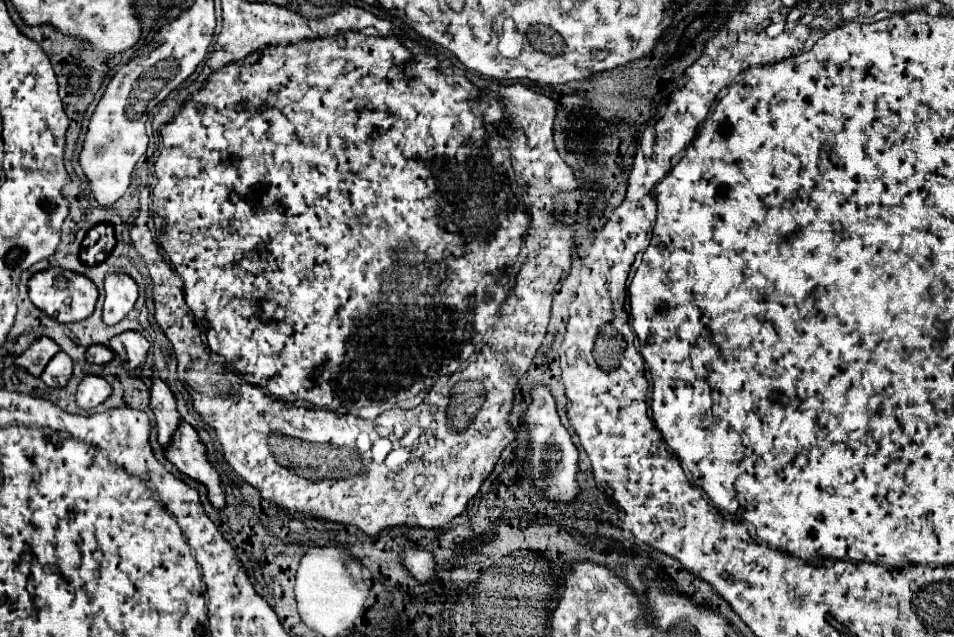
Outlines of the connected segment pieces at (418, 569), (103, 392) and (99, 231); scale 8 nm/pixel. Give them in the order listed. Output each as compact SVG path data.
M410 546L402 552L402 564L418 582L430 582L434 578L434 556L424 550L414 550Z
M88 374L80 380L78 392L76 392L76 404L84 410L96 408L98 404L102 404L110 396L110 392L112 392L112 388L102 376Z
M96 224L84 238L80 248L80 260L86 266L96 266L104 262L116 246L114 226L112 224Z

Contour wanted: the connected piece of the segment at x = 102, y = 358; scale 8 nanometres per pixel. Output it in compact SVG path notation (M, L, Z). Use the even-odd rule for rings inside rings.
M92 344L88 350L86 350L86 360L92 362L92 364L106 364L114 358L114 352L104 346L104 344Z

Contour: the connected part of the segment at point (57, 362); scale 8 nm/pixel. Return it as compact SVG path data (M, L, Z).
M58 352L58 354L48 362L48 366L44 368L44 372L42 372L40 378L42 378L50 388L62 388L62 386L68 384L70 374L72 374L72 360L68 358L68 354Z

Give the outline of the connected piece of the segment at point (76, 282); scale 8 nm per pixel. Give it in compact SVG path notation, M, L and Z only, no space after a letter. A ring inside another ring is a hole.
M48 268L48 270L36 272L28 280L28 292L34 306L44 310L50 318L56 318L58 322L78 322L88 318L94 312L94 306L98 300L98 288L90 278L86 278L84 274L76 274L72 270L64 270L64 268ZM58 276L64 276L68 280L66 288L58 288L58 282L56 282Z

